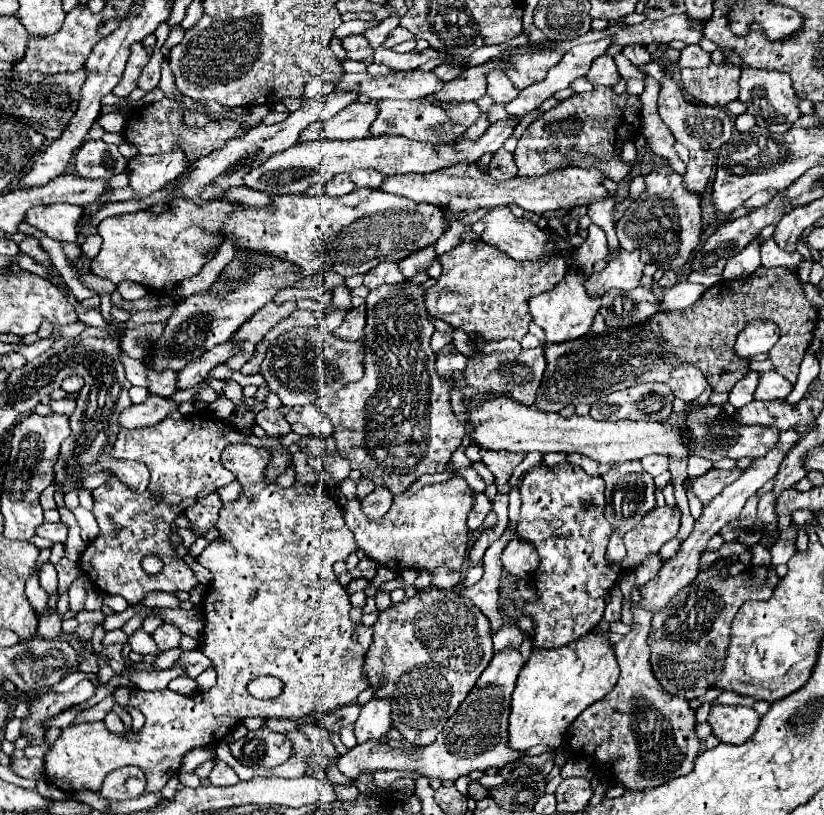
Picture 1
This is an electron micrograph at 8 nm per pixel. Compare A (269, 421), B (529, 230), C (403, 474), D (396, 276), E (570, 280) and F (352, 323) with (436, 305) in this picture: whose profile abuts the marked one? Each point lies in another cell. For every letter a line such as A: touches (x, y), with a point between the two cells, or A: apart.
A: apart
B: touches (511, 257)
C: touches (425, 306)
D: apart
E: touches (548, 289)
F: apart

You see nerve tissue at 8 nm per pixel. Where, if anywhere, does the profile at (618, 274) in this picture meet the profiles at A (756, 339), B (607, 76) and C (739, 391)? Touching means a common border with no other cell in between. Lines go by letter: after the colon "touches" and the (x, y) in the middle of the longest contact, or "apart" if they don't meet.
A: apart
B: apart
C: apart

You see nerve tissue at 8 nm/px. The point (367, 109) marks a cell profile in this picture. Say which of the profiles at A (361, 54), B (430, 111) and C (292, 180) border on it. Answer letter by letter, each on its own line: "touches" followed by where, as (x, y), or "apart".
A: apart
B: touches (375, 117)
C: touches (344, 139)

